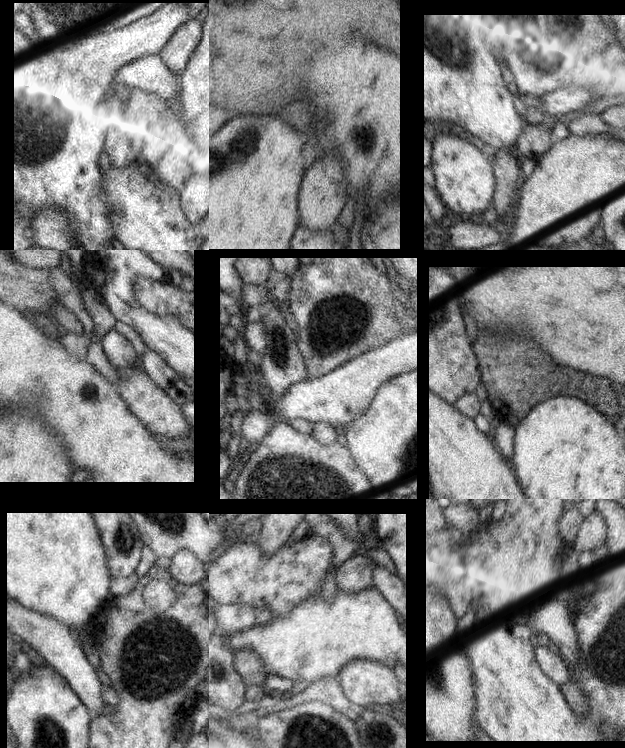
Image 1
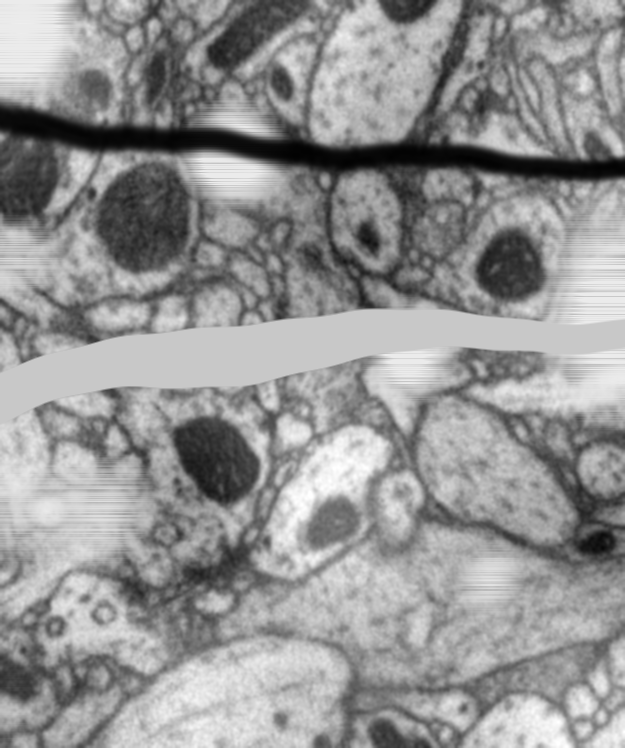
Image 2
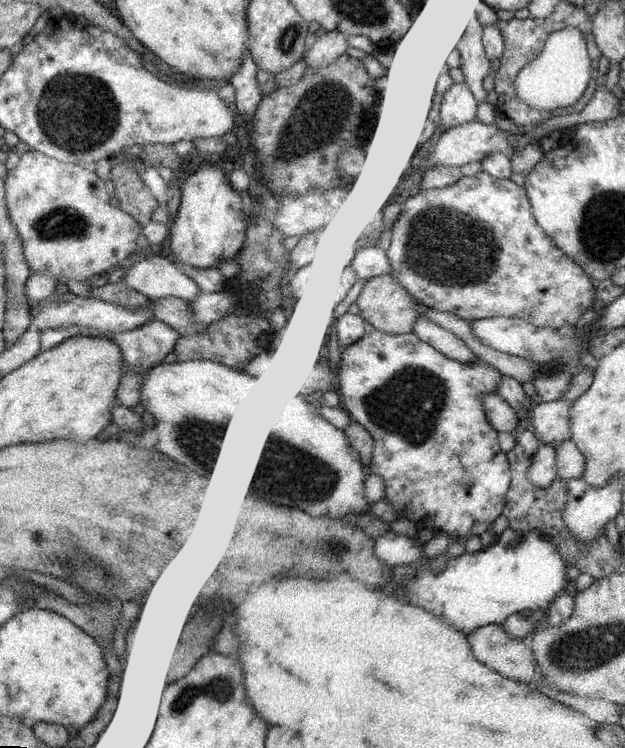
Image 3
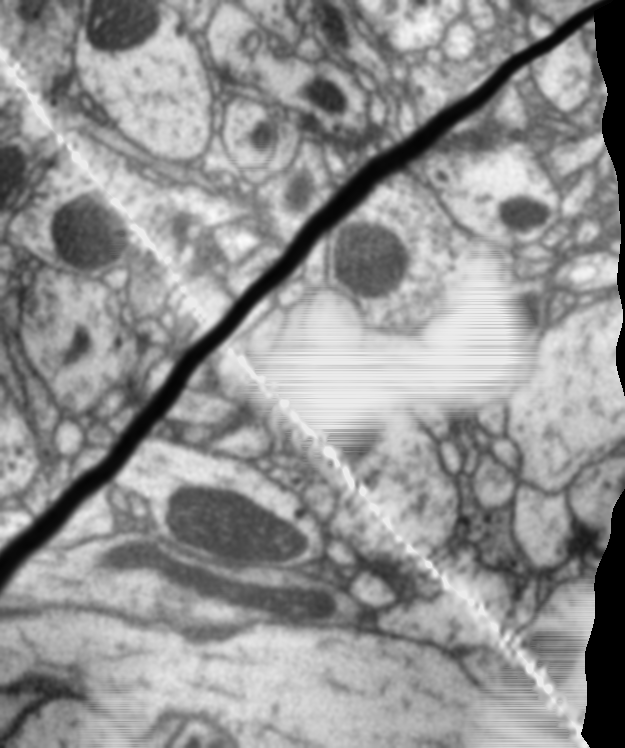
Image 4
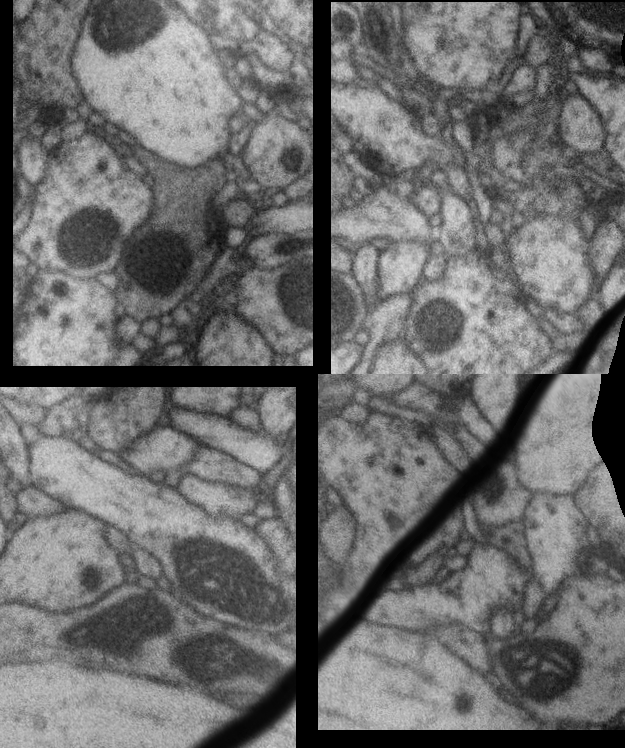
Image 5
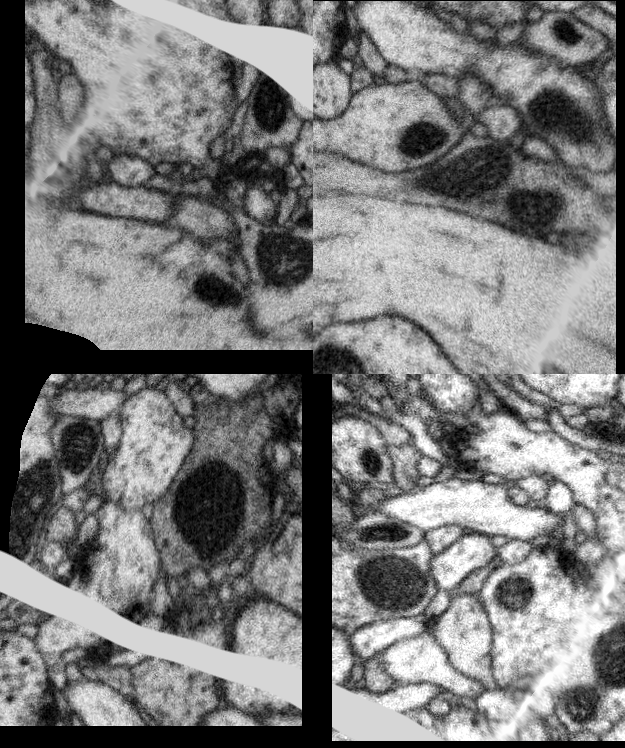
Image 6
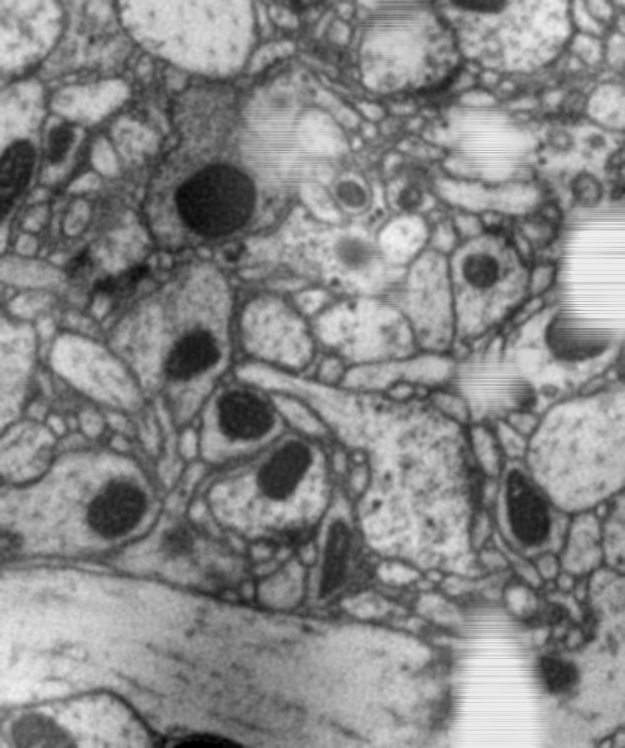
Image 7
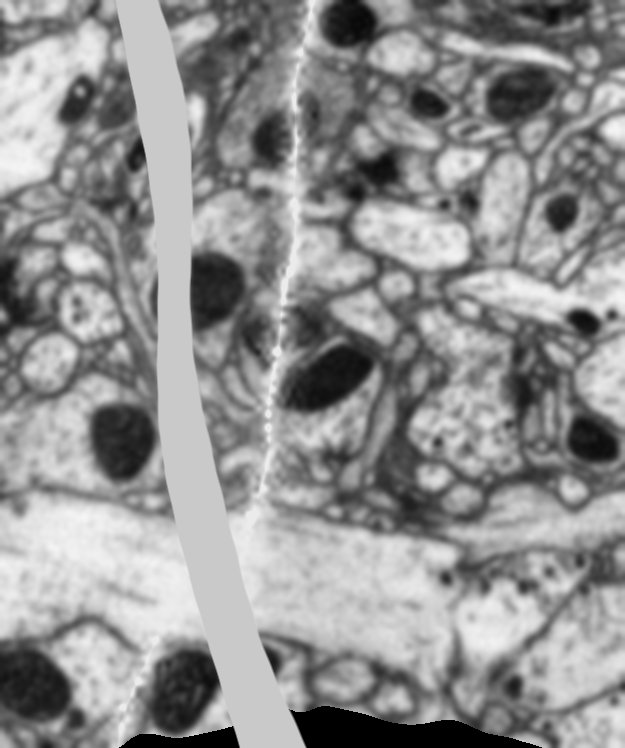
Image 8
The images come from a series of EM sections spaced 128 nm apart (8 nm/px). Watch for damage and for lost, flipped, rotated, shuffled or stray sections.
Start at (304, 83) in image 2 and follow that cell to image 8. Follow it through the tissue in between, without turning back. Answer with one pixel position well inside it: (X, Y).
(399, 54)

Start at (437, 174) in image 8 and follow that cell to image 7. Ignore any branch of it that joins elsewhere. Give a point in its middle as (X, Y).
(406, 235)

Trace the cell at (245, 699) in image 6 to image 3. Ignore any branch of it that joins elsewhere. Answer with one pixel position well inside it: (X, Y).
(207, 227)

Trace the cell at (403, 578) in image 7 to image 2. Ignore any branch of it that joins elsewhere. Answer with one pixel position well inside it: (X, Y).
(216, 602)

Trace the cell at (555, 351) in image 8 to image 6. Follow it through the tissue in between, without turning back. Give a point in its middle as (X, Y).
(284, 14)

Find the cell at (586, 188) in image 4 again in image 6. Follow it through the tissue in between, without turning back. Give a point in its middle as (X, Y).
(595, 674)

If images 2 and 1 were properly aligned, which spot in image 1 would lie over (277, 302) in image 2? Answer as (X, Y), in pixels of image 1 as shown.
(560, 565)

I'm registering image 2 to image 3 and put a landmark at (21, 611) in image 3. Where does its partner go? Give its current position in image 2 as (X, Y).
(540, 693)

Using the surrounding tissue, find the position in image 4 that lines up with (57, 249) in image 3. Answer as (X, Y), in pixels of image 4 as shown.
(80, 385)

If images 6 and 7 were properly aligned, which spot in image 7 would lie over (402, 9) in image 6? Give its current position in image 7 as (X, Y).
(112, 358)

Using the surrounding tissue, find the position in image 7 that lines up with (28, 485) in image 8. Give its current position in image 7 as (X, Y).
(11, 564)

